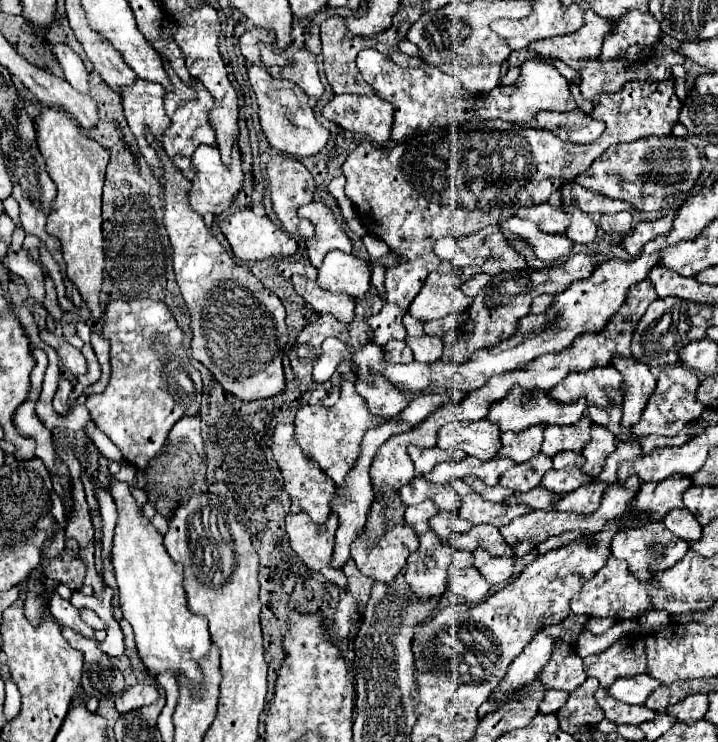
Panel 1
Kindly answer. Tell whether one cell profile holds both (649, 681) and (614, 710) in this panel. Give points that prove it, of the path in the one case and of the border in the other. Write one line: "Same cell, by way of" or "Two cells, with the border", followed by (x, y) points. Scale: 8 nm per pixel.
Two cells, with the border (608, 689), (608, 693), (610, 693), (611, 696), (614, 696), (615, 700), (619, 700), (619, 702), (624, 702), (625, 704), (632, 705), (645, 705)

